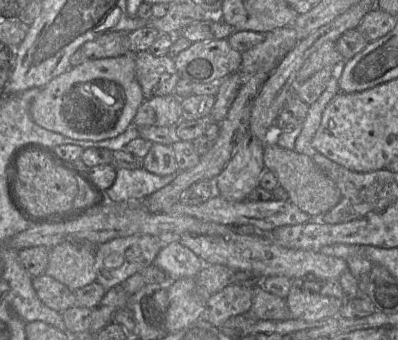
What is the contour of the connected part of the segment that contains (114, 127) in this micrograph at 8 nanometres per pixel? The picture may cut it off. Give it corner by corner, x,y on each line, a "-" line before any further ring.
131,53
118,57
87,59
53,78
30,104
32,120
42,128
76,140
101,141
117,137
133,125
145,98
136,78

